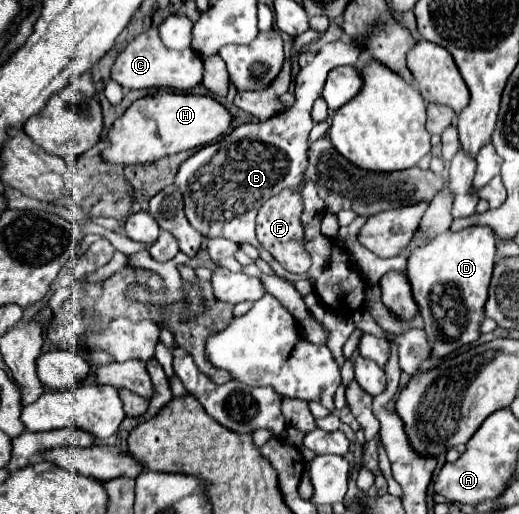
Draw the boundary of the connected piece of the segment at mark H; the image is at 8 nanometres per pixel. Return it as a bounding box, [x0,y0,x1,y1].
[104,89,232,165]

